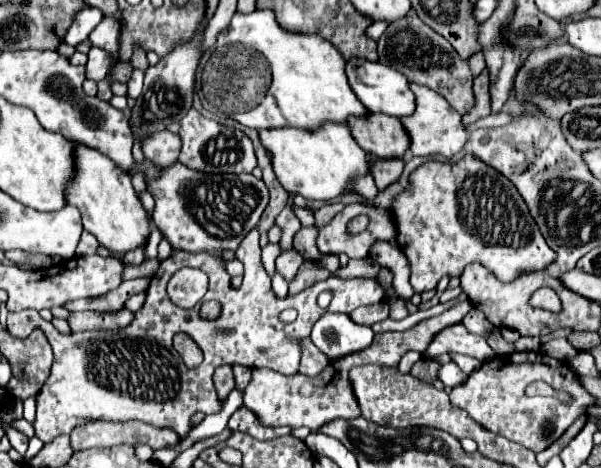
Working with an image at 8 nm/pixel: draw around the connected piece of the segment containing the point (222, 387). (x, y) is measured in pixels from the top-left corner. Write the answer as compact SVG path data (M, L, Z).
M229 364L225 366L219 366L213 374L213 382L215 382L215 388L217 388L217 394L219 394L219 400L225 402L227 396L231 394L231 390L235 388L235 378L233 378L233 370Z

